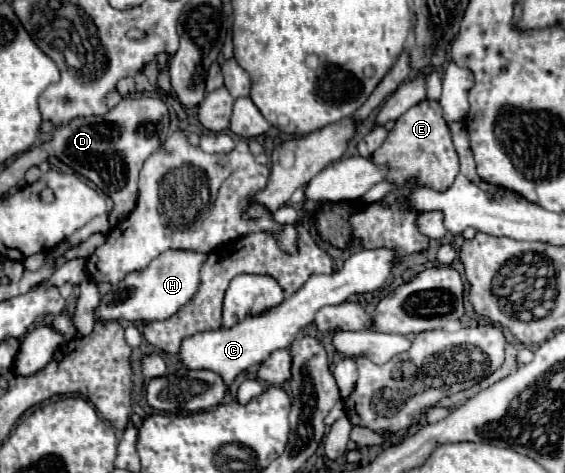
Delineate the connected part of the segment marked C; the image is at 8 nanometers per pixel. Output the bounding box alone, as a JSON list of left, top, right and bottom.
[181,249,401,385]

